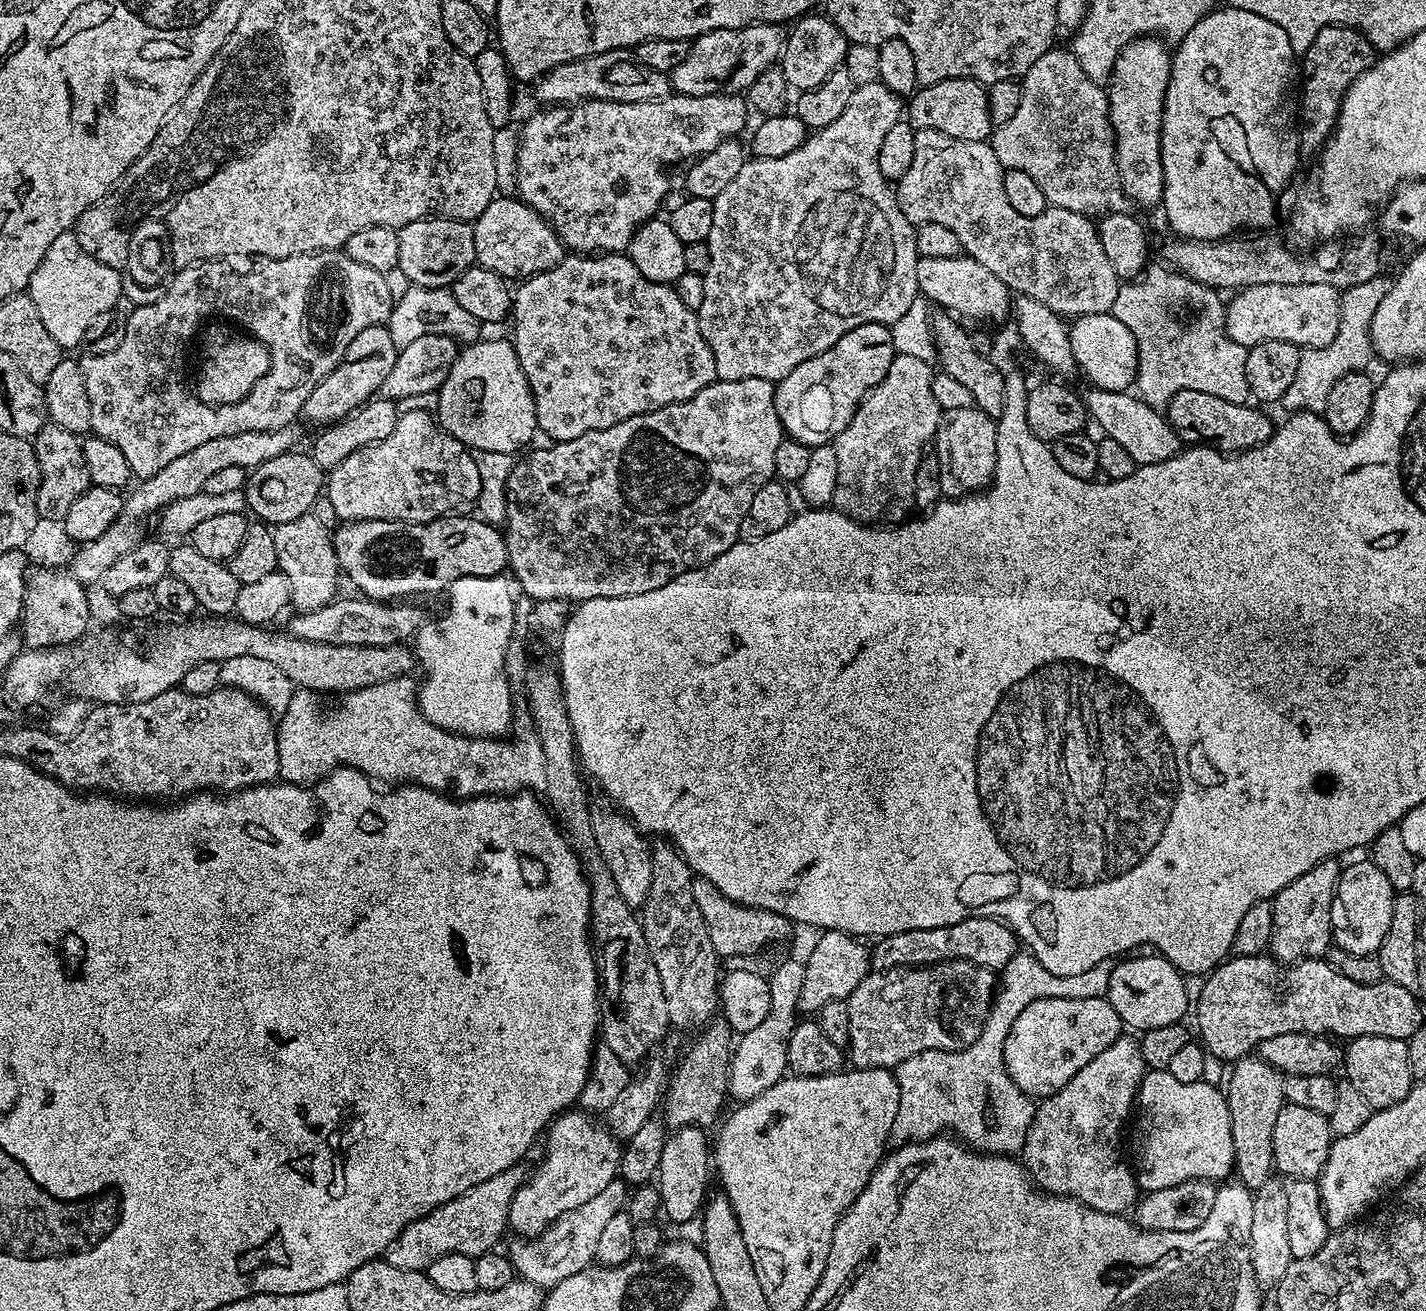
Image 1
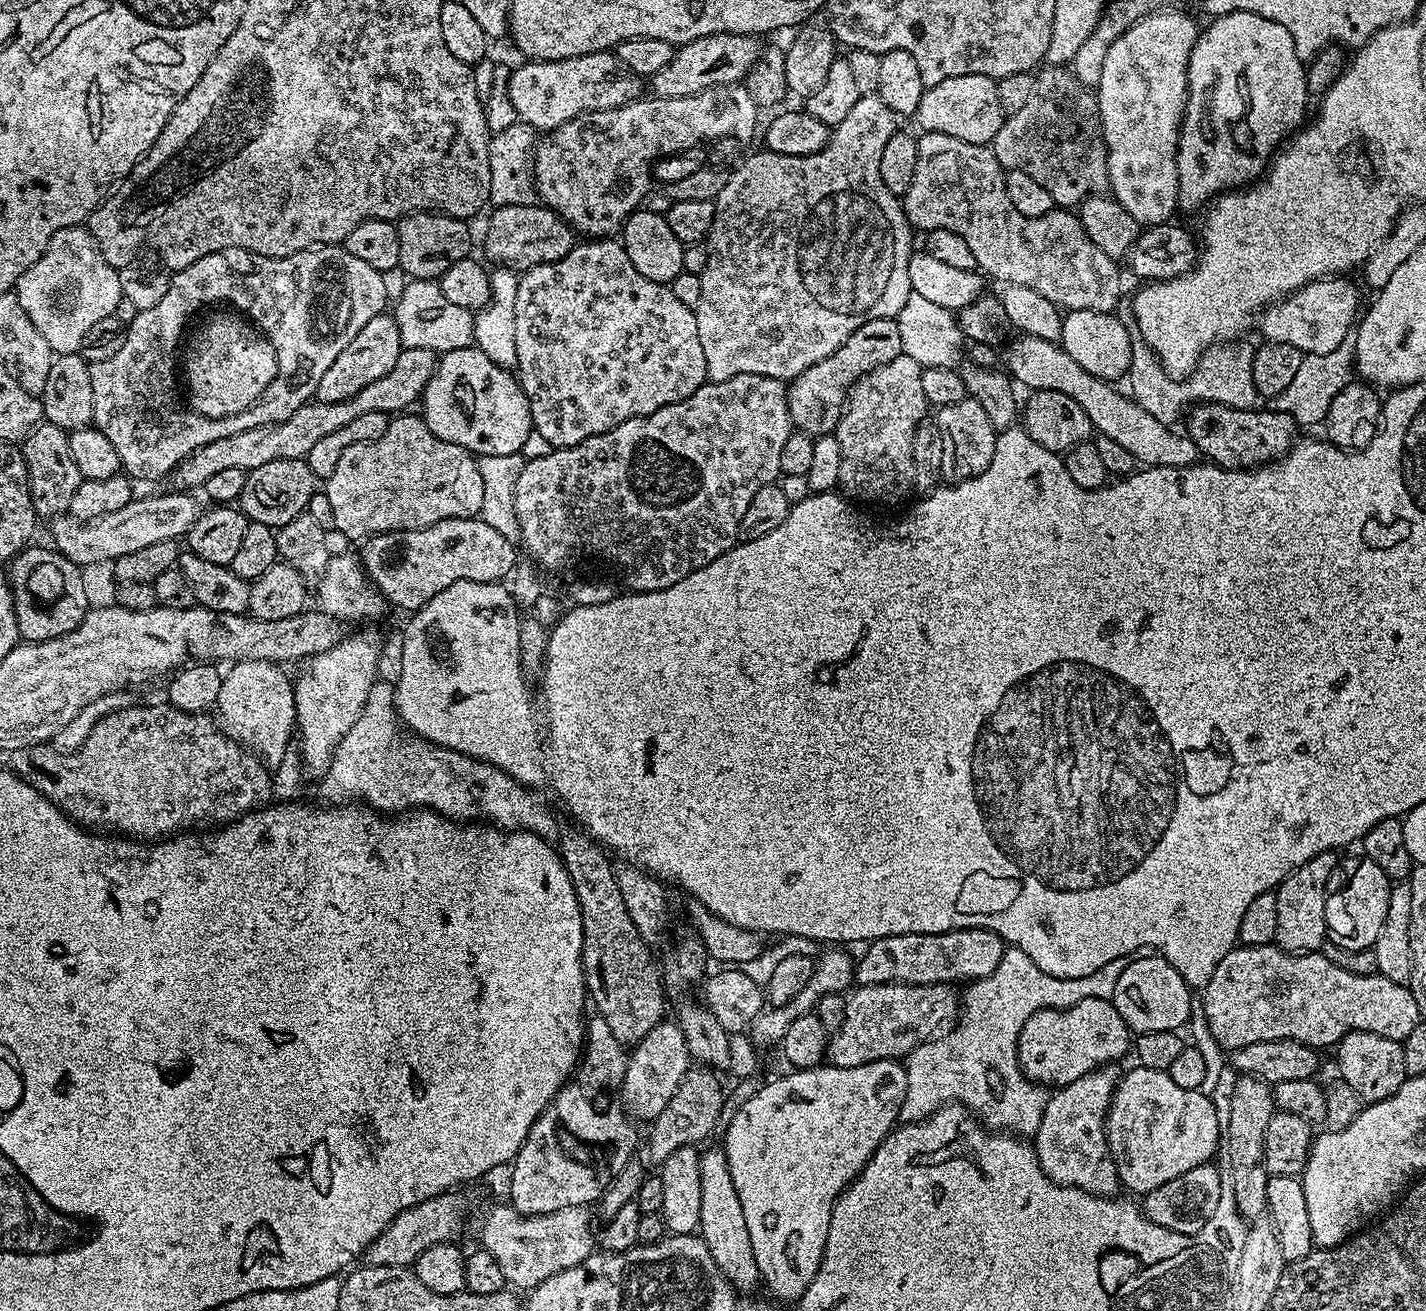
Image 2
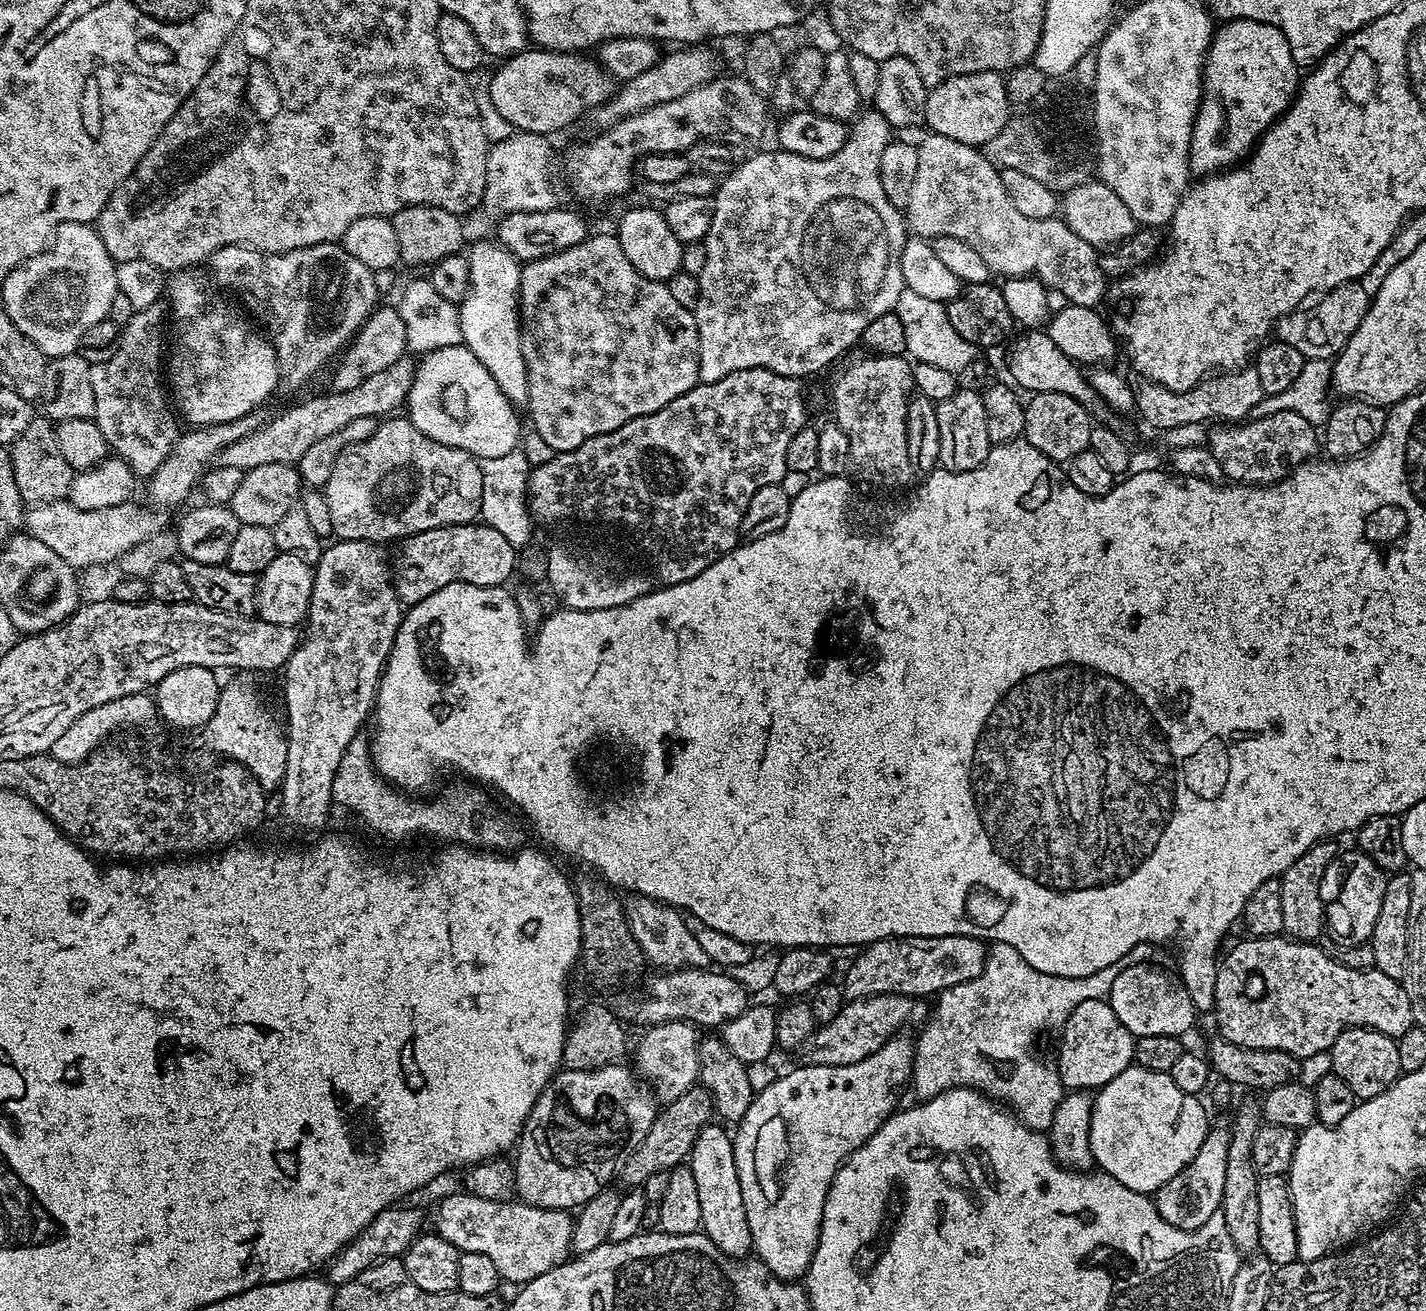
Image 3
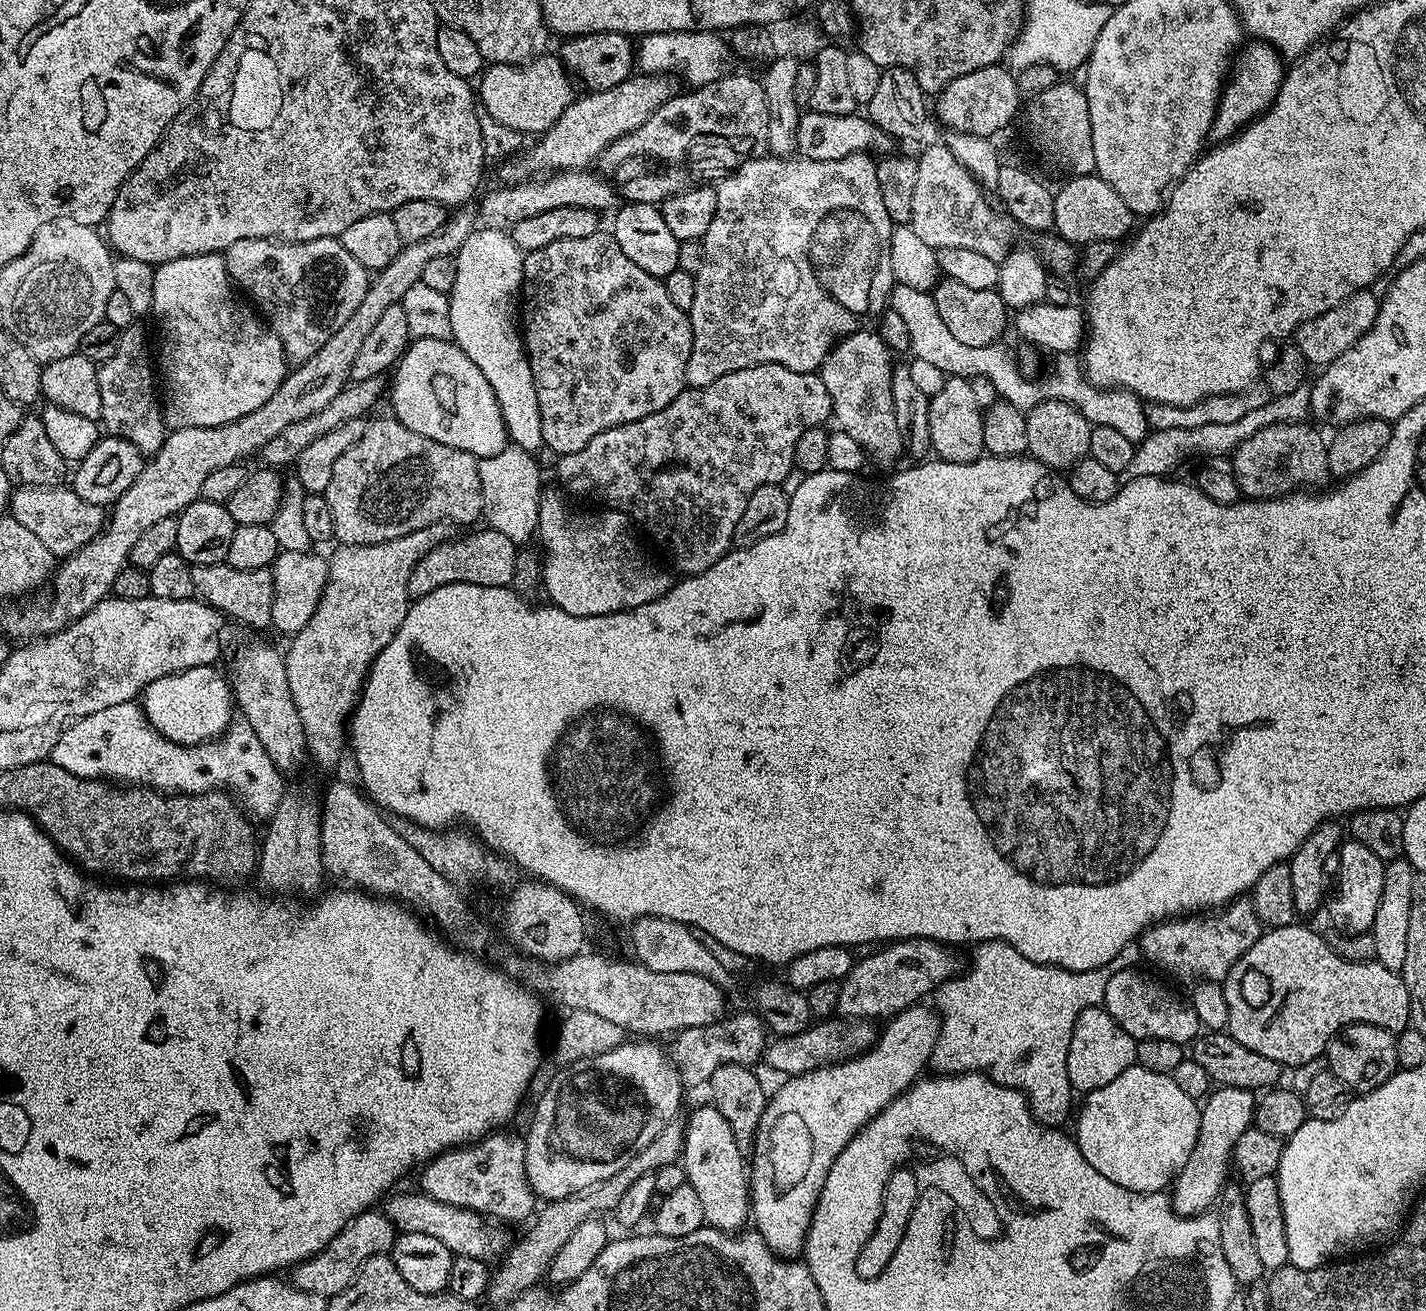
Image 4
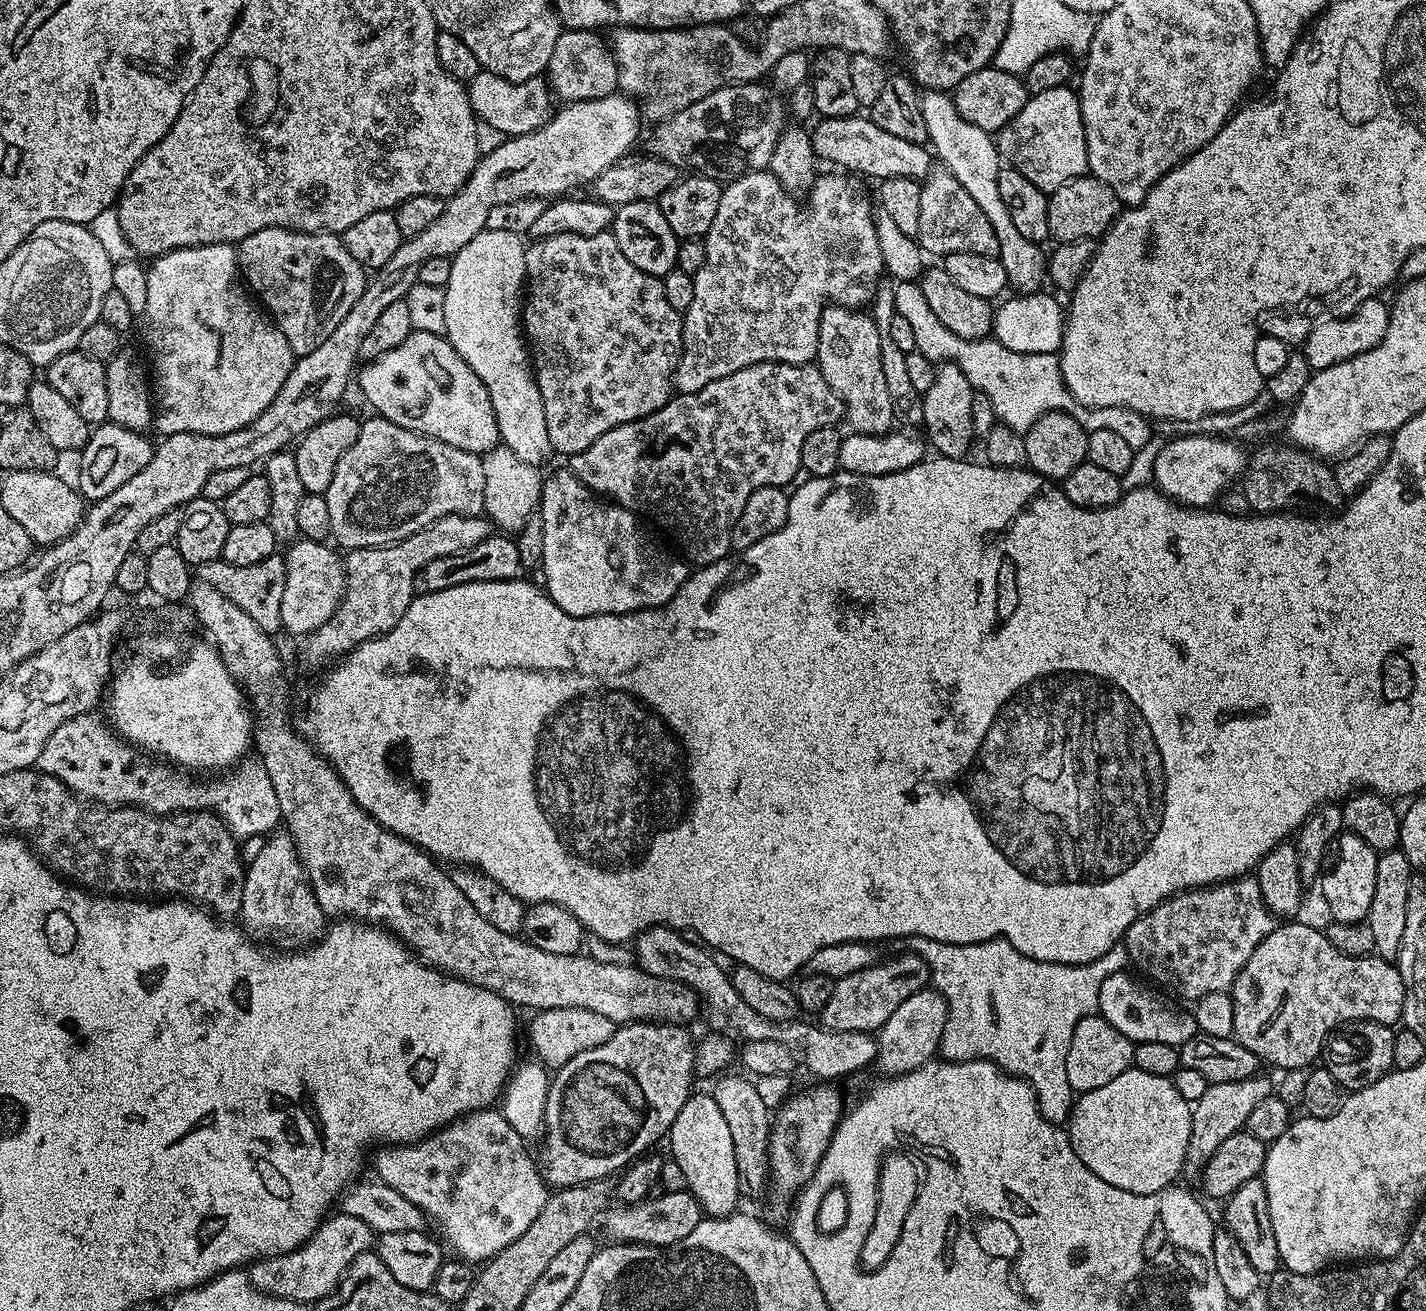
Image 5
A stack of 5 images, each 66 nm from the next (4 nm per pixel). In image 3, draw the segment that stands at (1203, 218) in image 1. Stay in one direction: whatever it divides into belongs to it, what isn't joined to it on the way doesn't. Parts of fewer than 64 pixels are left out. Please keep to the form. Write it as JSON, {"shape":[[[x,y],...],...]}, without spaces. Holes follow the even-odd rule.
{"shape":[[[1235,18],[1221,23],[1215,29],[1212,45],[1204,57],[1204,90],[1190,138],[1189,173],[1196,178],[1207,178],[1247,160],[1260,137],[1288,111],[1301,83],[1301,69],[1294,62],[1290,42],[1280,28],[1266,22]]]}

